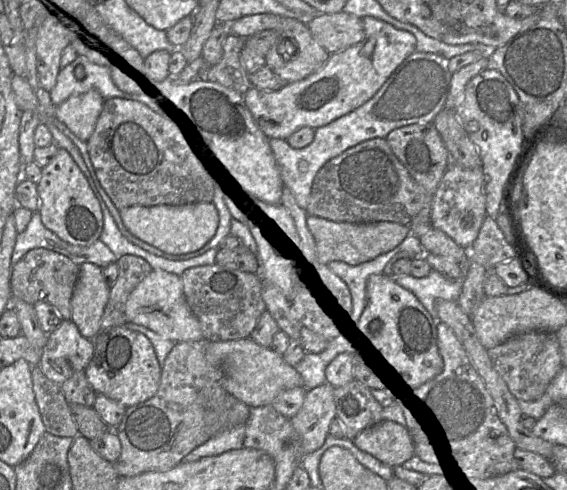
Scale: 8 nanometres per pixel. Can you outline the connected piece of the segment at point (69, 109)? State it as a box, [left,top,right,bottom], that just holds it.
[55,90,103,141]

